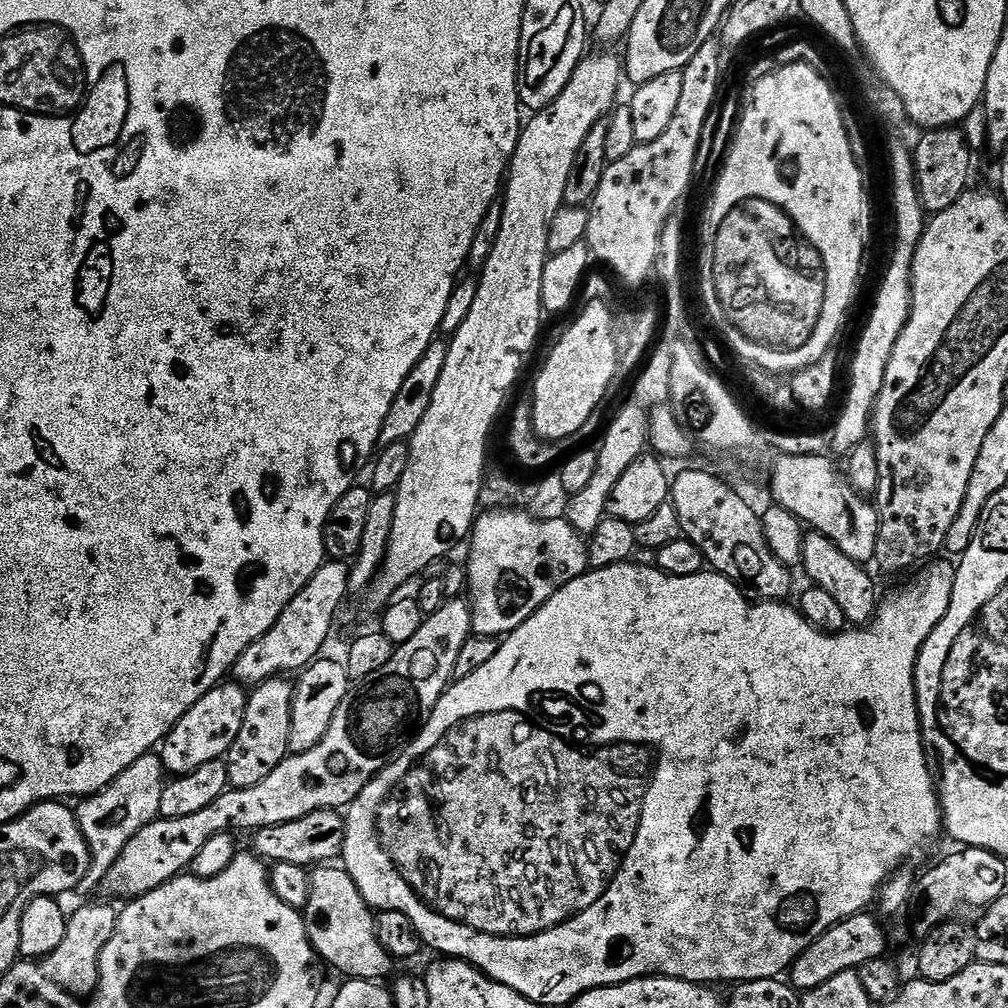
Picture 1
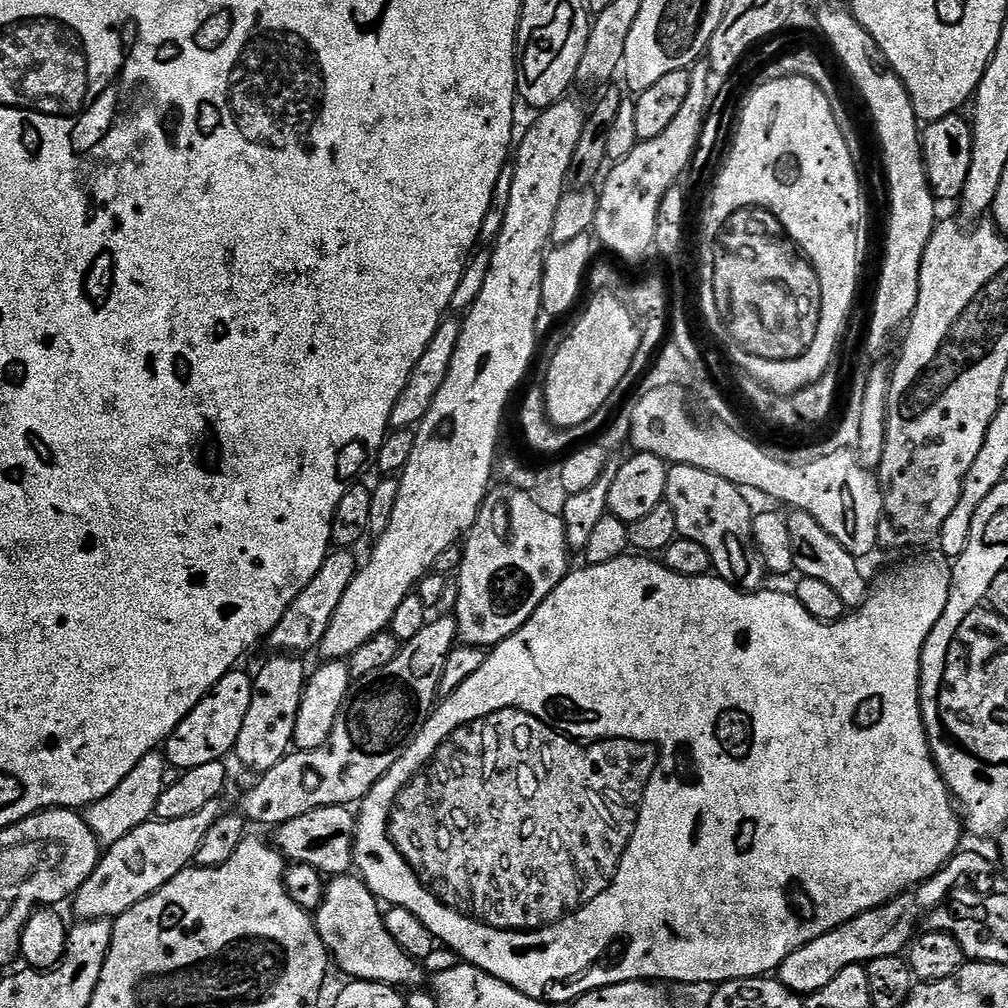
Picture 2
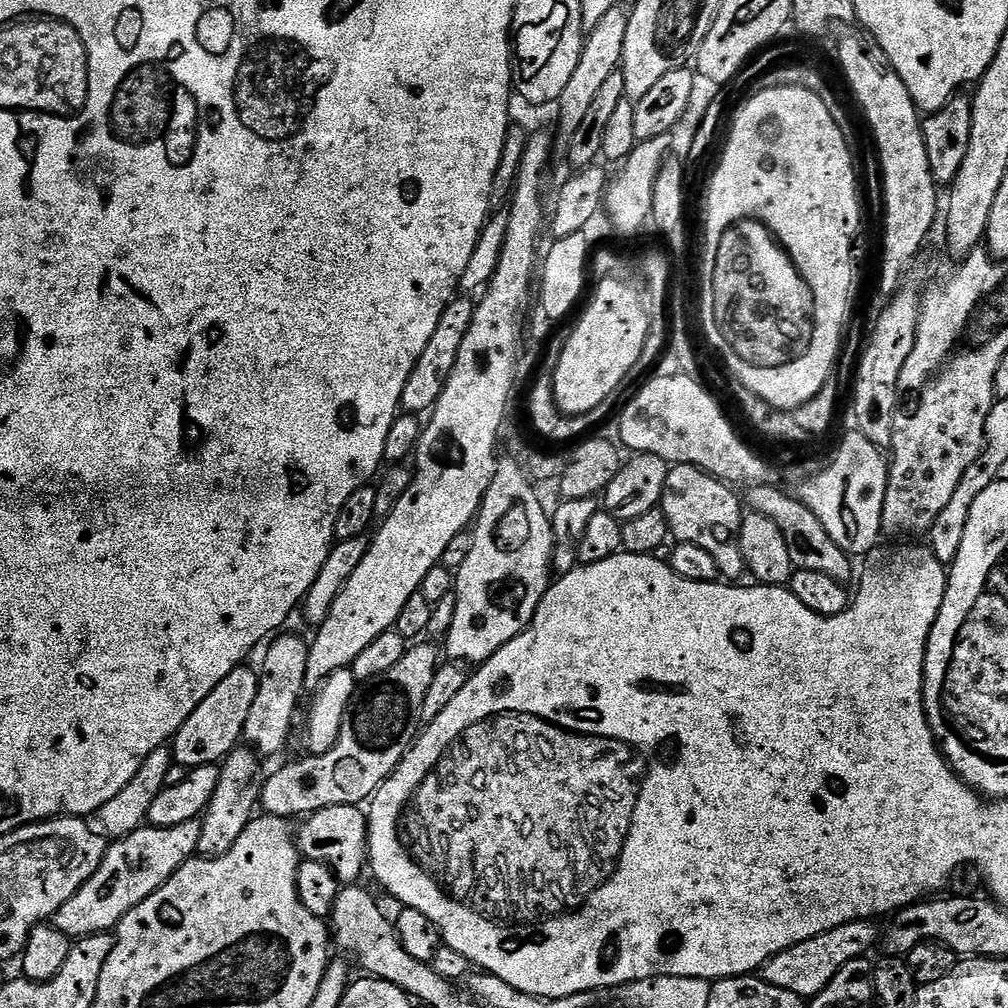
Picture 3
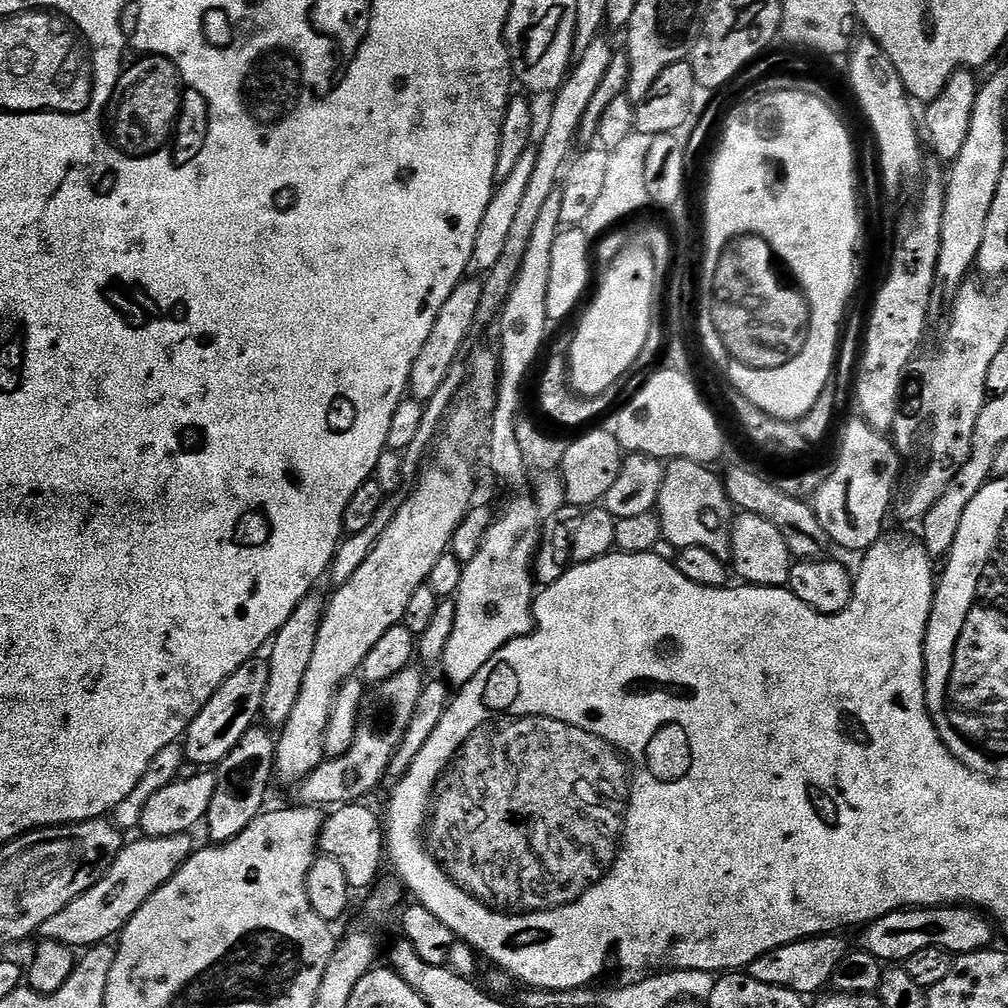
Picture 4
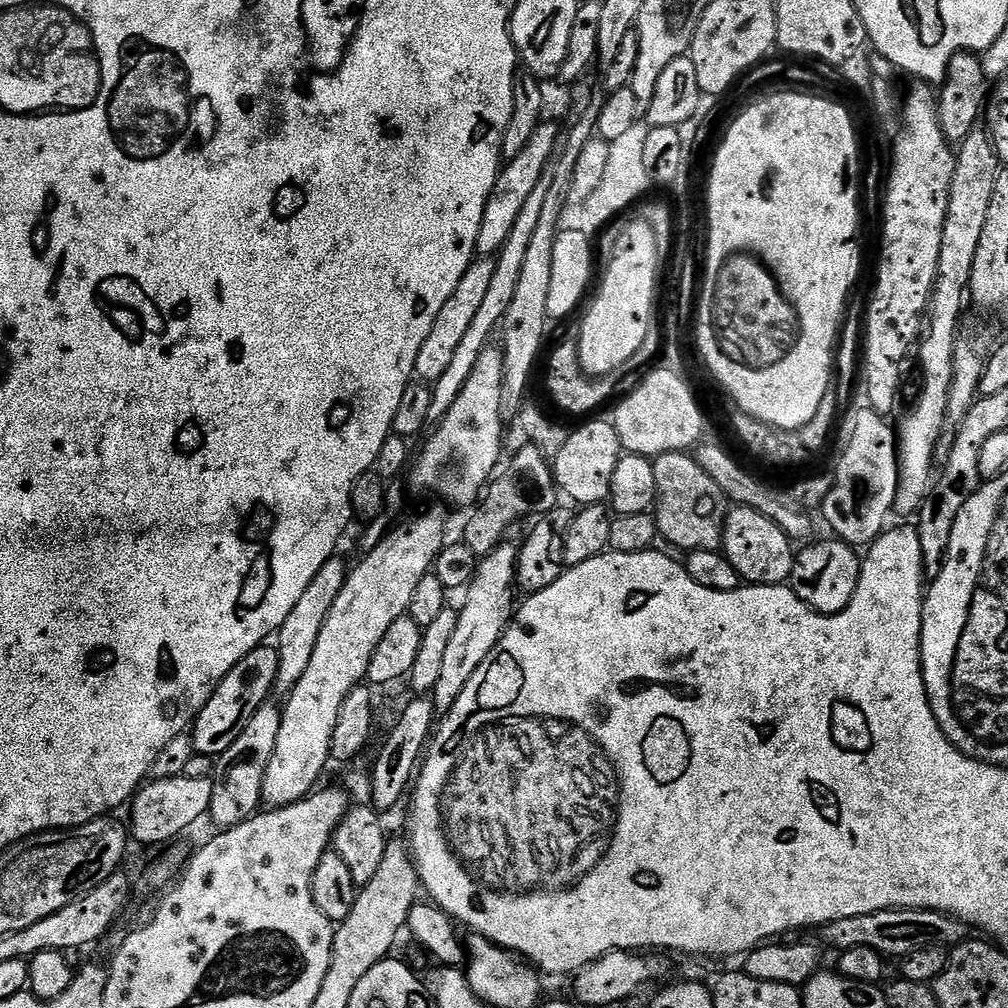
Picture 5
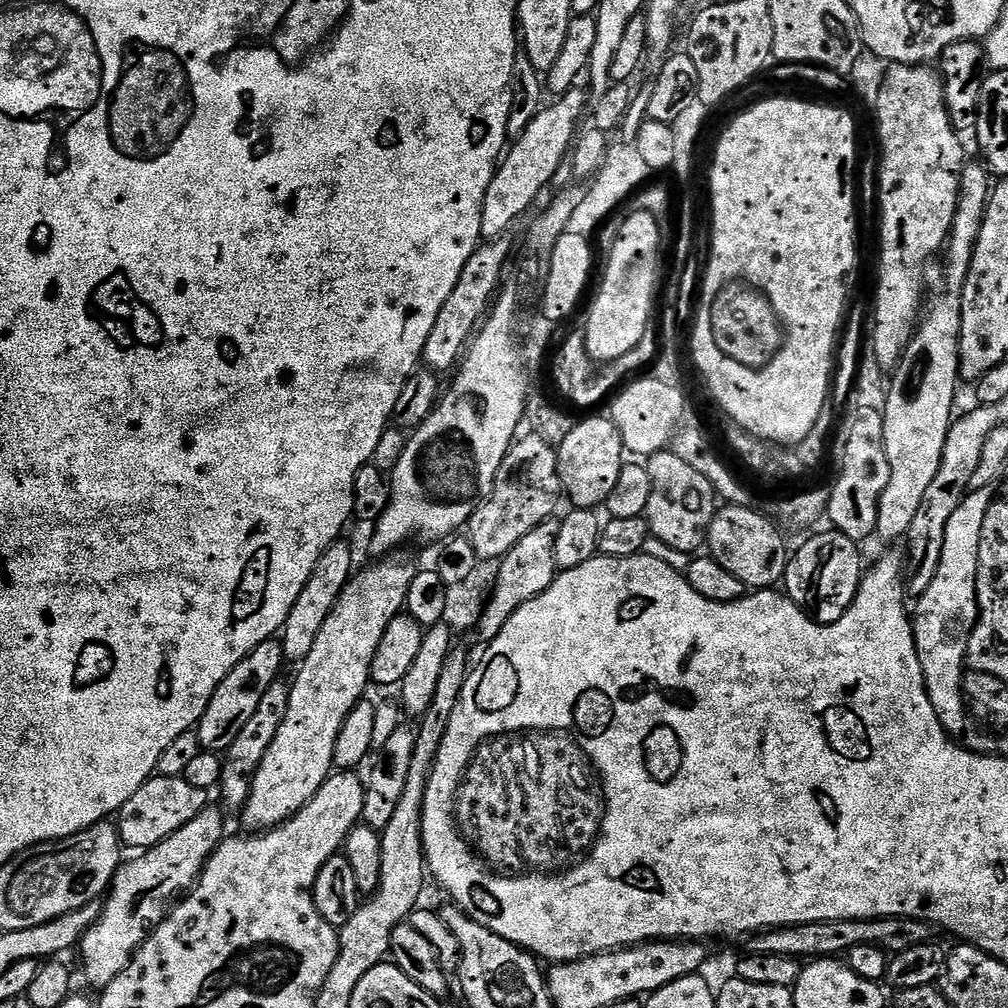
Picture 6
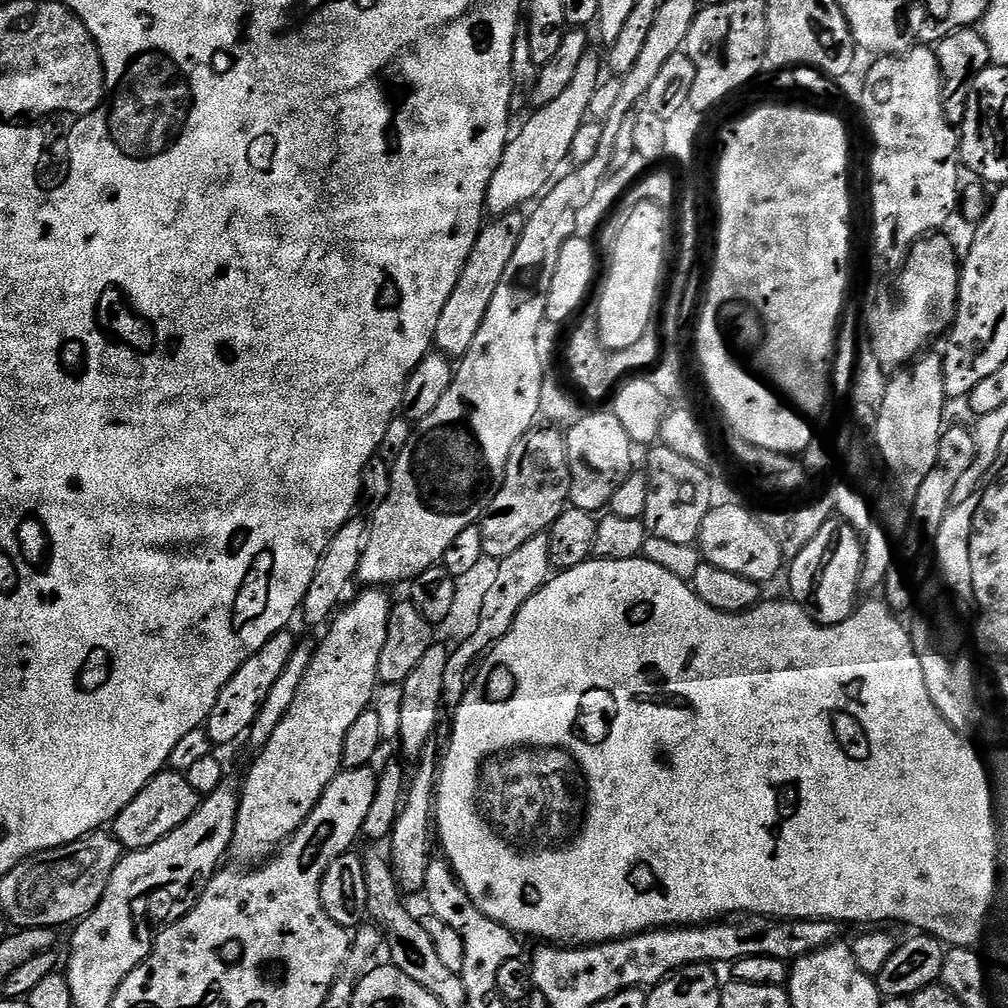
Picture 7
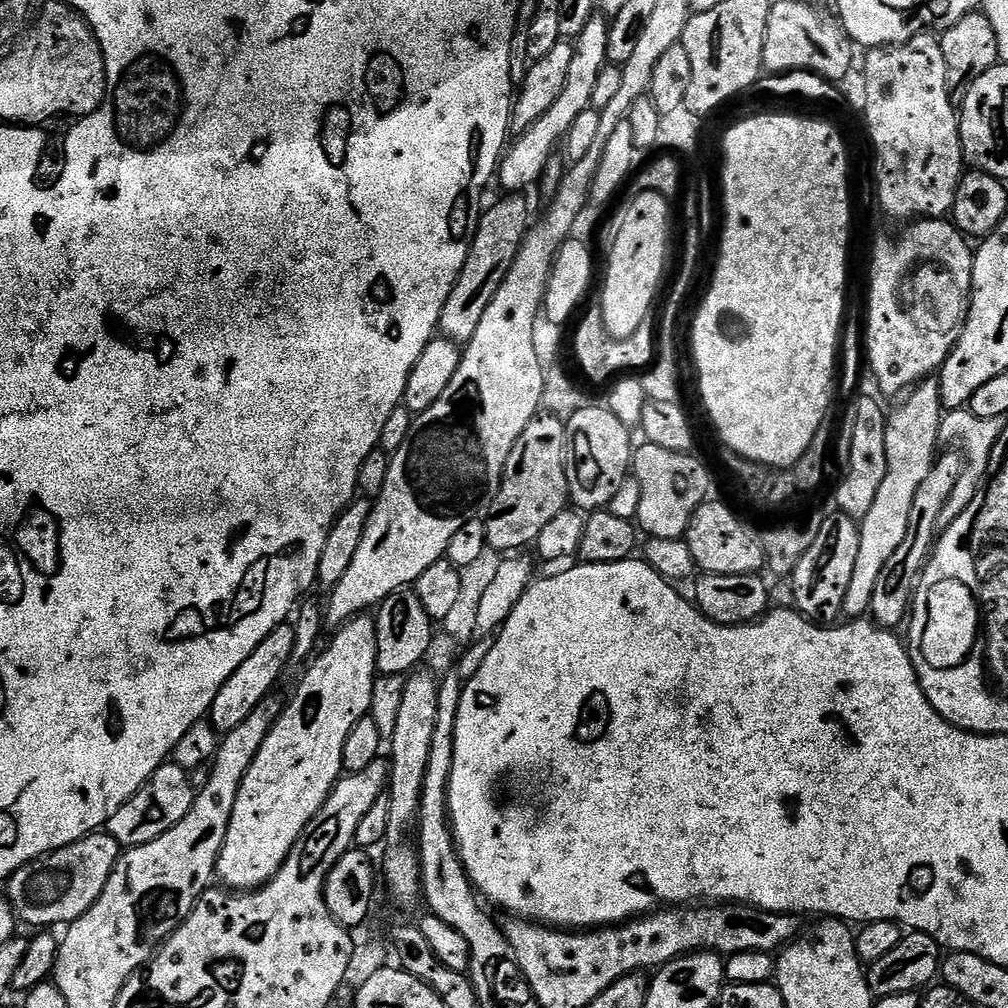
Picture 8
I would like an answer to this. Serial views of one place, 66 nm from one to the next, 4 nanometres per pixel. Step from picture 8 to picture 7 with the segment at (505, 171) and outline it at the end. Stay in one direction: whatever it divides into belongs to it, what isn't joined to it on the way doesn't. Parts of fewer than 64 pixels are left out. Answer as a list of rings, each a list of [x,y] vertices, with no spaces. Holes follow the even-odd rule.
[[[590,50],[582,54],[582,62],[578,62],[566,90],[562,90],[562,94],[558,94],[554,102],[539,105],[535,109],[537,112],[533,111],[527,117],[529,120],[521,126],[520,133],[517,136],[515,133],[509,139],[494,170],[494,178],[490,178],[488,183],[488,196],[484,199],[484,206],[489,217],[505,216],[507,212],[523,209],[523,204],[531,205],[557,179],[558,173],[565,167],[564,160],[566,164],[570,157],[570,146],[574,146],[578,126],[589,119],[590,101],[602,79],[600,68],[602,72],[601,53],[599,56],[596,50]]]

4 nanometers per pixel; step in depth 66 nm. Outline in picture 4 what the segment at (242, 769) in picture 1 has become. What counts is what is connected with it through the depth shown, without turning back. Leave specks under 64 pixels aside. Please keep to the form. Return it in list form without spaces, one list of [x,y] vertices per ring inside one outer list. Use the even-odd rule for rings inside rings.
[[[313,590],[290,614],[290,618],[276,631],[267,649],[266,694],[262,694],[260,716],[265,725],[279,730],[290,718],[290,710],[294,710],[294,702],[298,702],[298,694],[302,694],[302,681],[306,679],[306,670],[310,667],[310,658],[314,655],[314,642],[318,642],[318,630],[324,617],[325,597]],[[272,648],[272,649],[271,649]],[[265,720],[265,721],[264,721]],[[273,724],[273,725],[272,725]]]

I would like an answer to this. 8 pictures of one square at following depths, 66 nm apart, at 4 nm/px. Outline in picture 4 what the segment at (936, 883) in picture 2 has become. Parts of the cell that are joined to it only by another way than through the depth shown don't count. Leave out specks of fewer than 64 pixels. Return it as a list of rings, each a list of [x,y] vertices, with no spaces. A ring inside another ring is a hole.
[[[840,934],[809,936],[806,940],[775,948],[754,958],[754,962],[748,964],[747,975],[752,976],[758,982],[766,982],[766,986],[785,988],[791,992],[797,992],[798,995],[805,998],[815,997],[829,987],[834,974],[834,966],[838,966],[838,962],[842,962],[846,951],[842,937],[843,935]]]

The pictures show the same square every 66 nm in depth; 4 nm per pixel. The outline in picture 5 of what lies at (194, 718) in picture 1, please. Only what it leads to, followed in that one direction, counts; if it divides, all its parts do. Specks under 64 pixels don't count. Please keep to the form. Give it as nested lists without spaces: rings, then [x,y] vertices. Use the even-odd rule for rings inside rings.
[[[261,646],[246,654],[246,658],[242,658],[242,662],[238,662],[238,666],[234,666],[234,670],[226,674],[226,678],[222,678],[210,702],[206,702],[206,706],[202,706],[202,710],[196,715],[190,729],[196,756],[221,756],[230,746],[230,742],[234,742],[234,738],[242,734],[242,726],[246,726],[246,722],[254,718],[254,710],[269,703],[271,696],[268,695],[273,695],[277,678],[278,654],[275,647]]]

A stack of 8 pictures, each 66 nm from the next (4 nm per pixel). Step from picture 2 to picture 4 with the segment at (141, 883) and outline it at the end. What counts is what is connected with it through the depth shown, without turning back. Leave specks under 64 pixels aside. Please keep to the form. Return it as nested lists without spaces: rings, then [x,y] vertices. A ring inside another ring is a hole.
[[[144,836],[133,844],[125,843],[102,875],[74,902],[70,902],[54,918],[42,922],[39,935],[46,940],[62,942],[74,950],[87,950],[93,944],[111,941],[124,927],[124,923],[156,893],[156,889],[179,870],[181,864],[194,851],[193,837]]]

